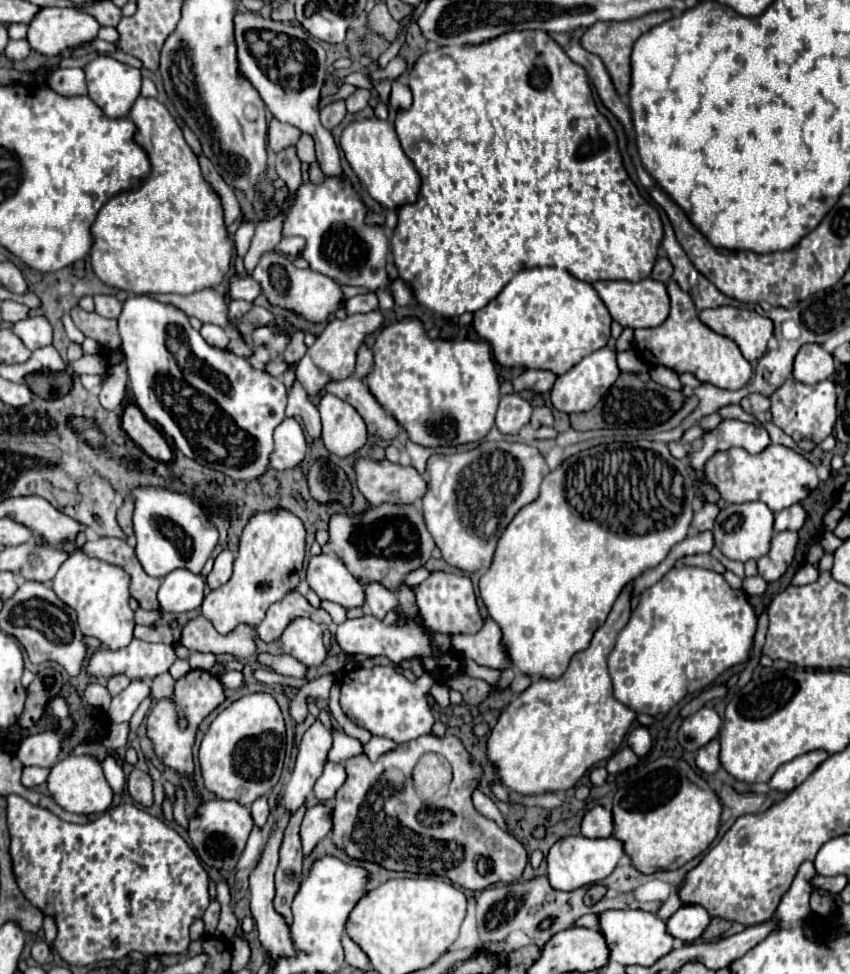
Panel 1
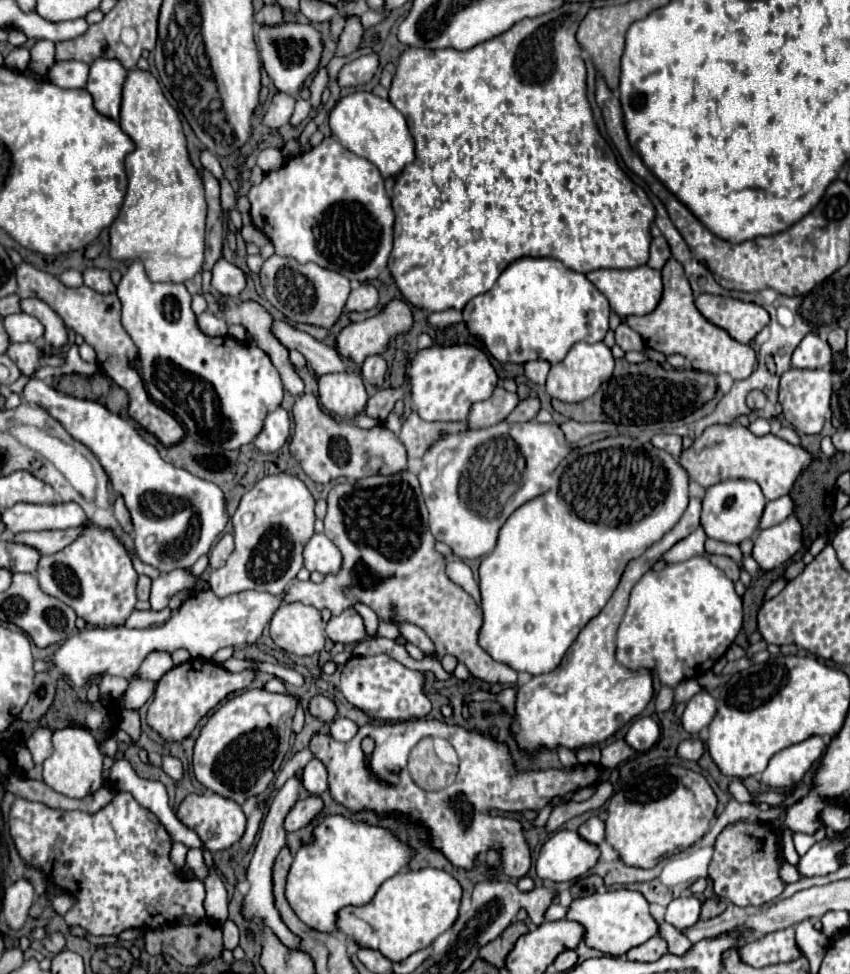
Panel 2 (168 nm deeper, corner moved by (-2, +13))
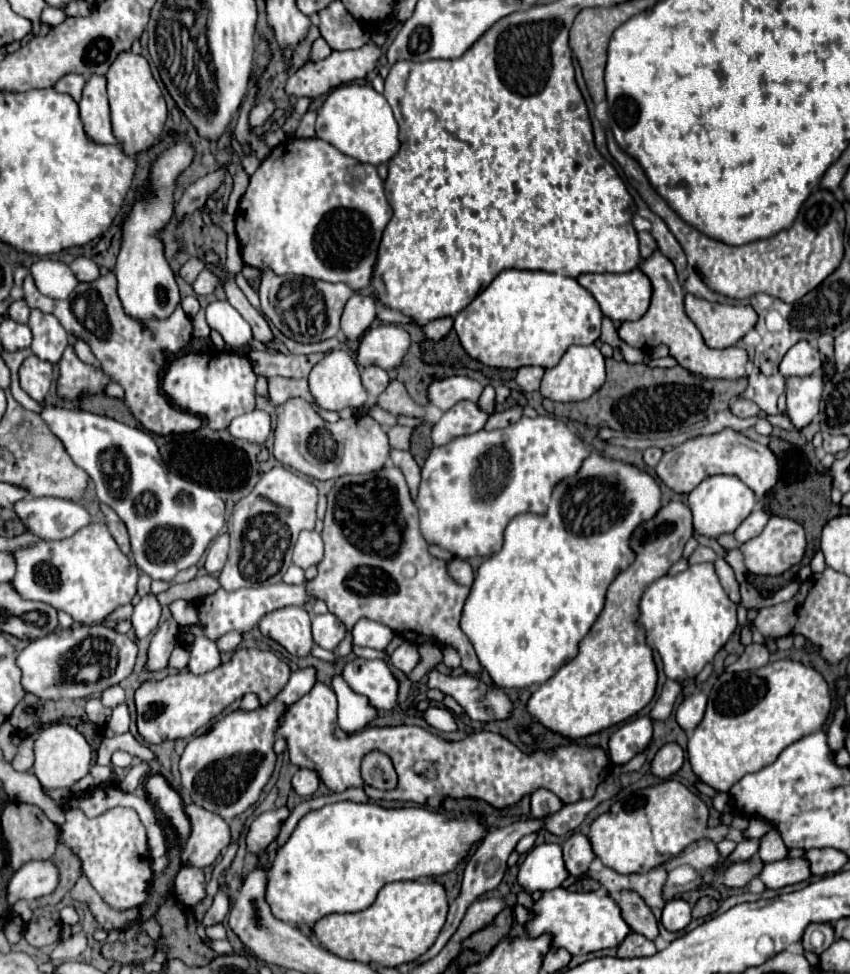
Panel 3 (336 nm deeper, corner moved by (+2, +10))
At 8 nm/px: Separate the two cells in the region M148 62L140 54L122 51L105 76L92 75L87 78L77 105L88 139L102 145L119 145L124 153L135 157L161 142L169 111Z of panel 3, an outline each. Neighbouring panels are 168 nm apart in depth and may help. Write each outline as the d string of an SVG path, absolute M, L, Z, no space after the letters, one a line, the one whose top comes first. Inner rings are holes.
M130 50L122 51L106 71L113 135L128 156L135 156L164 138L167 116L166 101L150 69L149 61Z
M106 76L87 78L81 101L77 104L79 115L88 139L102 145L119 145L112 131L106 85Z

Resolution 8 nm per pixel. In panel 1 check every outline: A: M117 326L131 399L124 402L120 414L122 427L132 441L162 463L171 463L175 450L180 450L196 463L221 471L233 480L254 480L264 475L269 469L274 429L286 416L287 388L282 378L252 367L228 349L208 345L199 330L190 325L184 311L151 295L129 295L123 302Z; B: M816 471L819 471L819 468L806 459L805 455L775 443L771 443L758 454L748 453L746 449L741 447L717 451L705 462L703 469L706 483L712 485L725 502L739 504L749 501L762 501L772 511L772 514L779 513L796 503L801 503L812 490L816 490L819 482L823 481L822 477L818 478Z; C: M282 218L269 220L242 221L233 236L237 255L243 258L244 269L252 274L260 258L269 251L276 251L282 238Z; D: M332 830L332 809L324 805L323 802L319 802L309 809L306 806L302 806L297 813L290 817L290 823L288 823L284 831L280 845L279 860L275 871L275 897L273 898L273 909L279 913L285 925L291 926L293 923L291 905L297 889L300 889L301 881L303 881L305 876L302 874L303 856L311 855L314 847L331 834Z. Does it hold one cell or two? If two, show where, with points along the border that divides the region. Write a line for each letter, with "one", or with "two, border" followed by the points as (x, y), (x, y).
A: two, border (131, 399), (141, 412), (160, 429), (174, 450)
B: one
C: two, border (256, 220), (254, 233), (243, 258)
D: two, border (306, 808), (300, 819), (298, 830), (300, 848), (303, 855)

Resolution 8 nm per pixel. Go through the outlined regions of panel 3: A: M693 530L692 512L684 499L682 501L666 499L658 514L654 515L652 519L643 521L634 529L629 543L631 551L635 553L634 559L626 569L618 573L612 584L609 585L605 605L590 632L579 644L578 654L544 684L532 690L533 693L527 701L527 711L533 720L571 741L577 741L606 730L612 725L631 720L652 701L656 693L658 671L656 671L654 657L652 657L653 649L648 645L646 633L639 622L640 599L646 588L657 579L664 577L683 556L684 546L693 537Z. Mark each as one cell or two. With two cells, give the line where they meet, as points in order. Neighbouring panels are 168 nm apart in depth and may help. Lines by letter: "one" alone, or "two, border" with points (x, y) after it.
A: one

